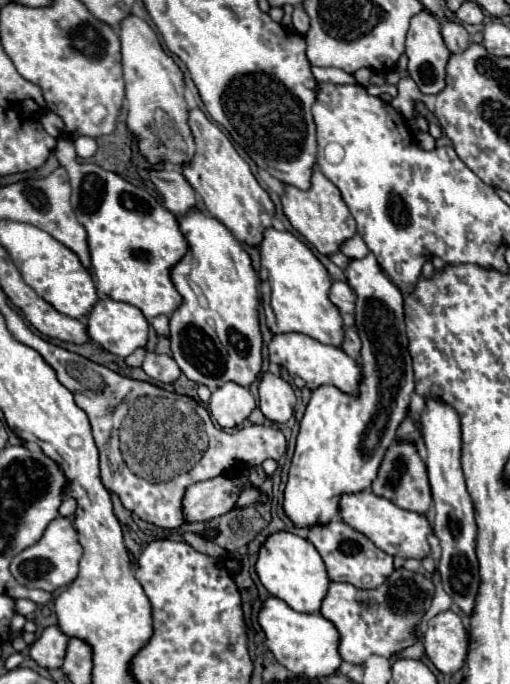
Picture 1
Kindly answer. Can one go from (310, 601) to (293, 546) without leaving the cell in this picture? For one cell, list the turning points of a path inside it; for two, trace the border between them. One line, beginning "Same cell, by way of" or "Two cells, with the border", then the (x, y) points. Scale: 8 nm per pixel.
Same cell, by way of (298, 574)

